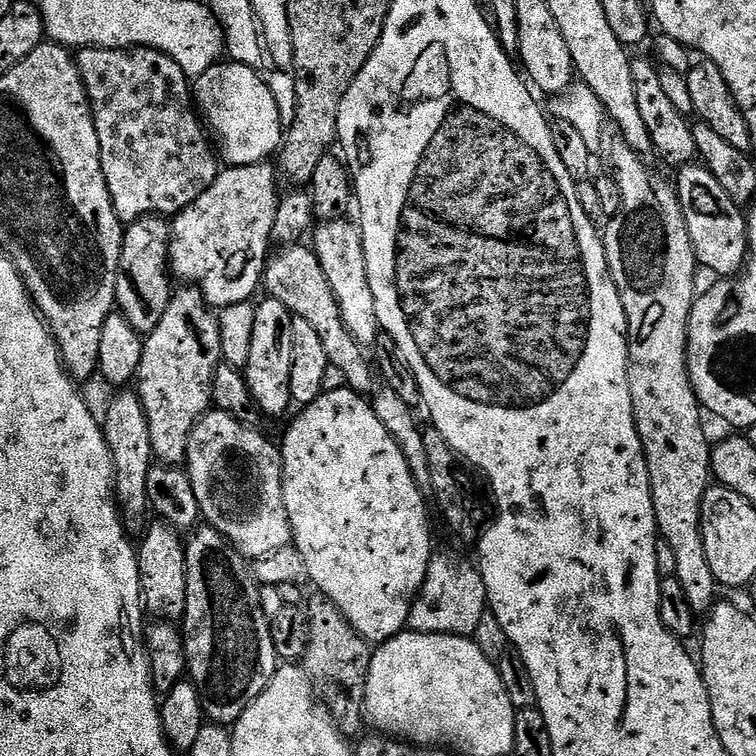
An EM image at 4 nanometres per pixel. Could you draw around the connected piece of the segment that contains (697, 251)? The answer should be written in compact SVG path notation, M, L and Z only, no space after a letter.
M697 167L696 176L684 176L678 183L680 205L690 234L696 263L709 268L720 278L732 278L743 269L748 253L748 225L746 216L737 204L718 186L718 178L706 167Z

